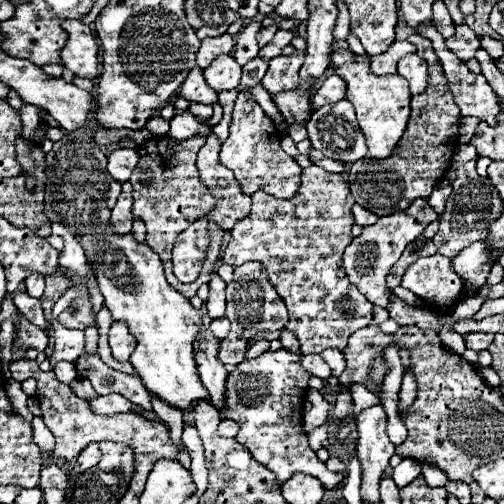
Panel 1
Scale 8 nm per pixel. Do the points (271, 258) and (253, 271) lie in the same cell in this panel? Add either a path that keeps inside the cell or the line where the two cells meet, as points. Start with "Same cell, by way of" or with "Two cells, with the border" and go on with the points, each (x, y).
Two cells, with the border (235, 267), (251, 261), (258, 261), (264, 264), (270, 282), (280, 293), (280, 298), (284, 300), (284, 304), (288, 309), (289, 320), (286, 327)

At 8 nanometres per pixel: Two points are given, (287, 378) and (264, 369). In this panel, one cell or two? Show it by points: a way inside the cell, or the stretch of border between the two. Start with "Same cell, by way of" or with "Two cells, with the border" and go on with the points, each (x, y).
Same cell, by way of (277, 369)

